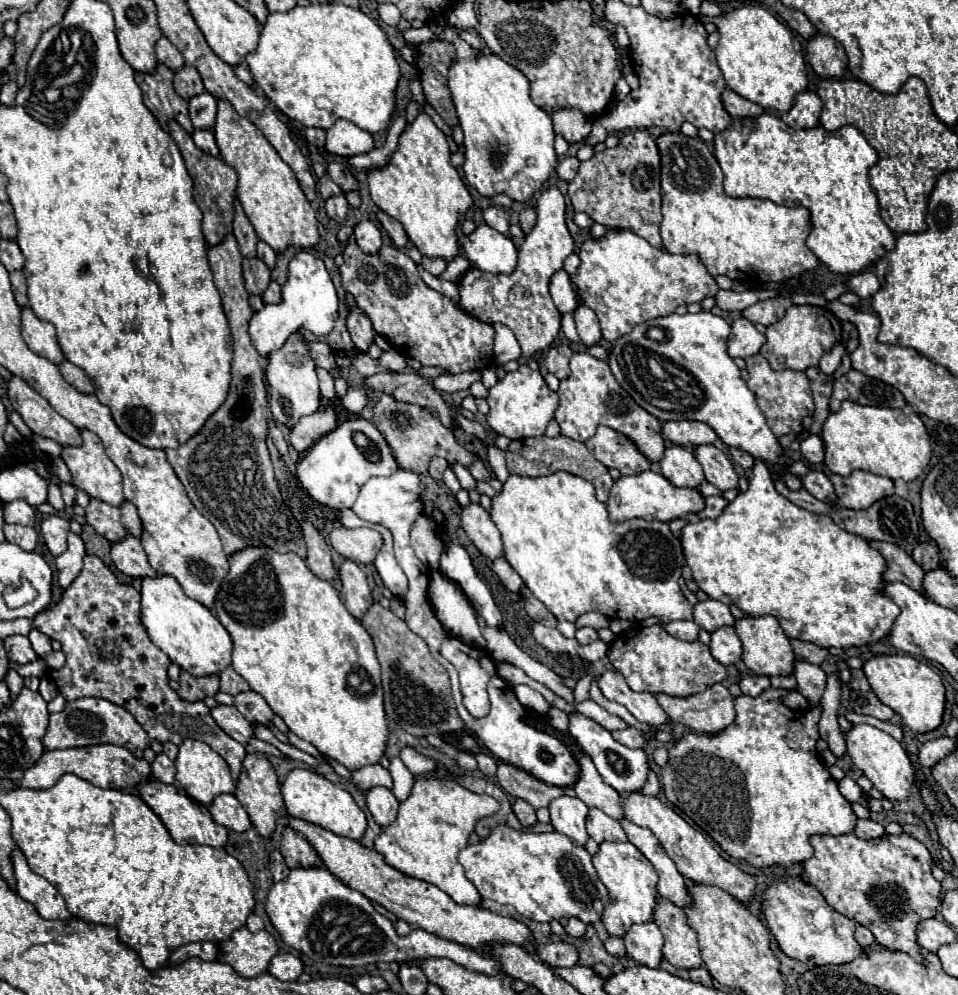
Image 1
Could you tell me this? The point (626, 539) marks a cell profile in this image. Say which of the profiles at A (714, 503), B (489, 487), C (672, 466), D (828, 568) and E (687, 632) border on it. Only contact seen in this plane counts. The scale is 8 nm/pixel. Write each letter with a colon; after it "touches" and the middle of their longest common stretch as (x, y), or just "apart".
A: apart
B: touches (498, 492)
C: apart
D: touches (683, 548)
E: touches (676, 619)

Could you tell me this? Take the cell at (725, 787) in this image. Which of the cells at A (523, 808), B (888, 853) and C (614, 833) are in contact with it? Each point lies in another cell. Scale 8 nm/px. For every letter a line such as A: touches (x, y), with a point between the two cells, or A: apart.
A: apart
B: touches (822, 833)
C: apart

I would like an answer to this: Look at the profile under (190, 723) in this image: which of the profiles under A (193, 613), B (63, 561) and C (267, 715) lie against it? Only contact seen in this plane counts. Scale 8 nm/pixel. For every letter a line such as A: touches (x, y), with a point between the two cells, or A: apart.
A: touches (148, 633)
B: touches (78, 573)
C: apart

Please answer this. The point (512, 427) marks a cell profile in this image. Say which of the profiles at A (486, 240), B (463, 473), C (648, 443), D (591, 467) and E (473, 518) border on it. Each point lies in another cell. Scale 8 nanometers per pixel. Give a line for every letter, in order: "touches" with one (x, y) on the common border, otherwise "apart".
A: apart
B: apart
C: touches (557, 405)
D: touches (528, 437)
E: apart

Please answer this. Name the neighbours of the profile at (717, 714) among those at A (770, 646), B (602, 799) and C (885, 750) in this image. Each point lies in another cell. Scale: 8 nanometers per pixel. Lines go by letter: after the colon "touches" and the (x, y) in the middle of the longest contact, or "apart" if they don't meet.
A: apart
B: apart
C: apart

